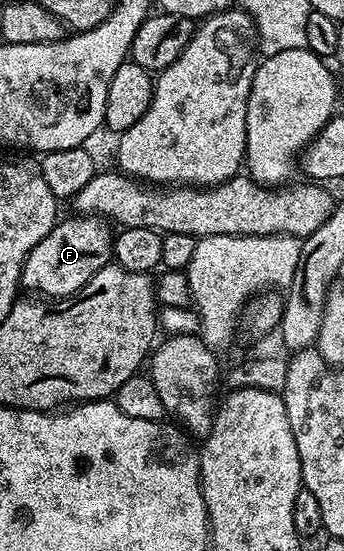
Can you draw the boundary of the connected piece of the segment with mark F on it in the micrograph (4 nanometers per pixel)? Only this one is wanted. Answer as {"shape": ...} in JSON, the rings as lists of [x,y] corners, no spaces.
{"shape":[[[101,215],[75,216],[63,216],[32,248],[22,268],[21,284],[25,288],[27,285],[30,289],[39,289],[50,297],[74,295],[85,290],[90,278],[101,268],[111,264],[116,236],[115,230],[110,230],[111,222]]]}

